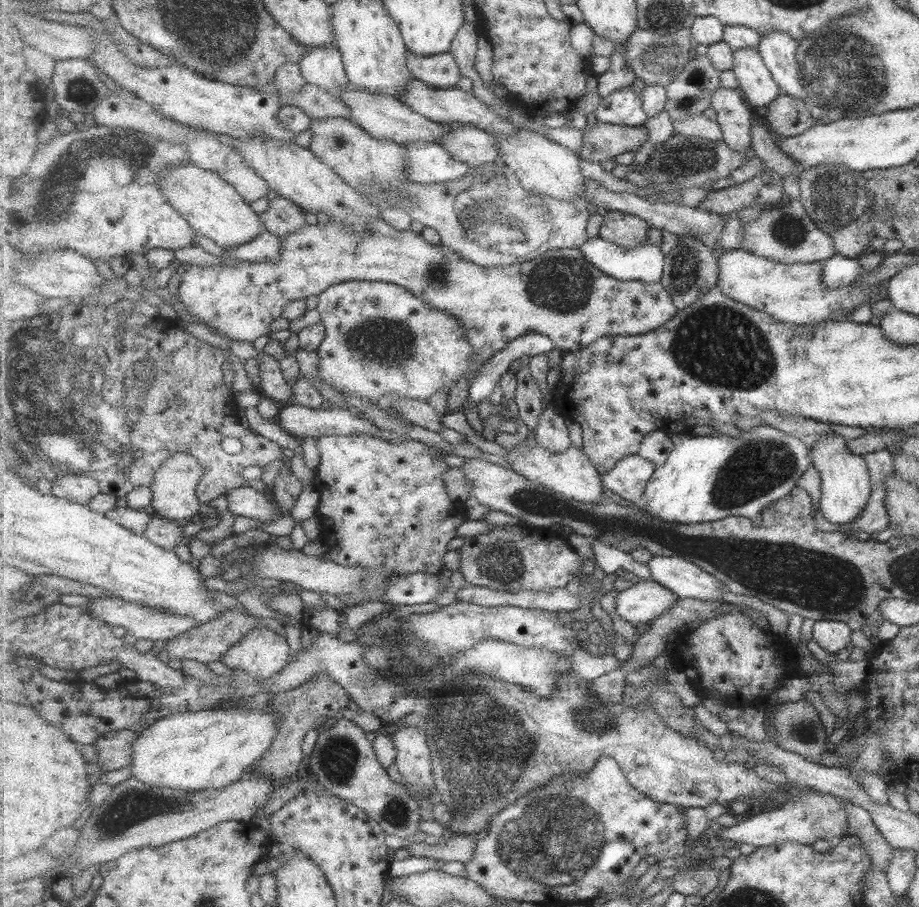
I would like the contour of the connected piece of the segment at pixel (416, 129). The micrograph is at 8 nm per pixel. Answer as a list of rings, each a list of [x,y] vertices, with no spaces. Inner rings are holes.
[[[351,81],[342,88],[340,98],[350,108],[352,120],[378,139],[392,140],[402,145],[415,141],[438,142],[446,133],[443,124],[433,122],[426,116],[413,112],[410,106],[397,97],[385,93],[373,94],[364,91]]]

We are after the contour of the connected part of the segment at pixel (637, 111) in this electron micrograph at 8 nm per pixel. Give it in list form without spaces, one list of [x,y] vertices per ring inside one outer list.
[[[627,87],[604,98],[595,112],[595,117],[598,122],[605,124],[640,127],[648,118],[643,103],[641,94],[636,94],[631,87]]]

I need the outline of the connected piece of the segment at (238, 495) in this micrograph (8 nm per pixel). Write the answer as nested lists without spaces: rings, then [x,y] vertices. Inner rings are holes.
[[[244,486],[231,490],[227,495],[228,510],[236,516],[246,516],[261,523],[268,523],[283,515],[274,498],[266,492],[259,494],[255,488]]]

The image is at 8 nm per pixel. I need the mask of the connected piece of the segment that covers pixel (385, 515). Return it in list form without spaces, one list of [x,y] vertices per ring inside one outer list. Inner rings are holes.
[[[352,434],[352,436],[322,436],[318,437],[318,445],[321,451],[320,466],[317,468],[318,485],[316,490],[321,494],[321,504],[319,504],[318,517],[321,525],[320,539],[327,545],[329,558],[341,566],[362,566],[368,572],[364,576],[362,587],[364,595],[341,595],[340,601],[351,608],[363,604],[363,602],[371,602],[371,600],[384,601],[384,588],[386,580],[393,578],[396,574],[409,574],[411,572],[428,572],[429,574],[438,574],[444,570],[444,559],[448,555],[449,544],[451,540],[457,538],[457,526],[461,526],[463,522],[467,522],[467,513],[463,516],[455,514],[455,502],[449,496],[448,478],[444,477],[445,472],[449,470],[449,464],[443,462],[445,453],[439,449],[434,449],[426,443],[422,443],[413,439],[403,441],[402,443],[392,443],[377,436],[369,436],[368,434]]]

